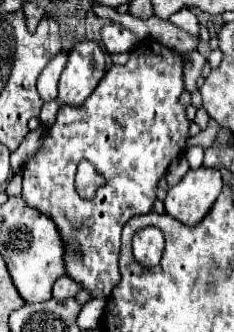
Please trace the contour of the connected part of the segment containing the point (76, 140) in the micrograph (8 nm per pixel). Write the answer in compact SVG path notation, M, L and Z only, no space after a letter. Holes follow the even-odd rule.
M154 39L140 41L138 47L134 47L130 53L126 65L114 65L104 75L88 103L80 107L62 105L58 109L56 123L50 127L44 147L22 169L22 199L26 205L44 211L54 221L64 245L66 275L70 275L80 285L80 289L88 291L90 299L108 299L114 283L118 281L118 251L124 223L132 215L152 211L158 181L166 175L168 165L184 153L190 121L186 119L186 107L178 103L178 97L184 91L182 79L184 75L180 53L160 45ZM82 159L90 161L106 179L106 185L102 185L92 199L82 199L74 187L74 171Z

